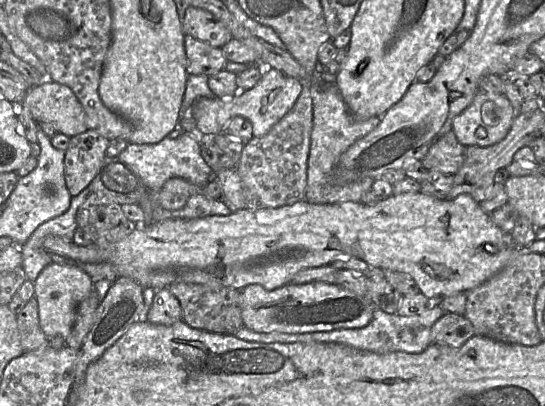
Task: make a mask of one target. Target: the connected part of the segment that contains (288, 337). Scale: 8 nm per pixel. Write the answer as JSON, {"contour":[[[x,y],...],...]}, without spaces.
{"contour":[[[439,306],[425,310],[421,314],[412,316],[400,316],[396,313],[390,314],[379,308],[373,311],[371,322],[358,329],[336,329],[327,332],[312,333],[258,333],[243,327],[234,335],[242,340],[259,343],[293,343],[293,342],[320,342],[337,343],[347,345],[359,350],[370,351],[377,354],[391,352],[421,353],[431,344],[431,330],[435,322],[443,316],[445,311]]]}

